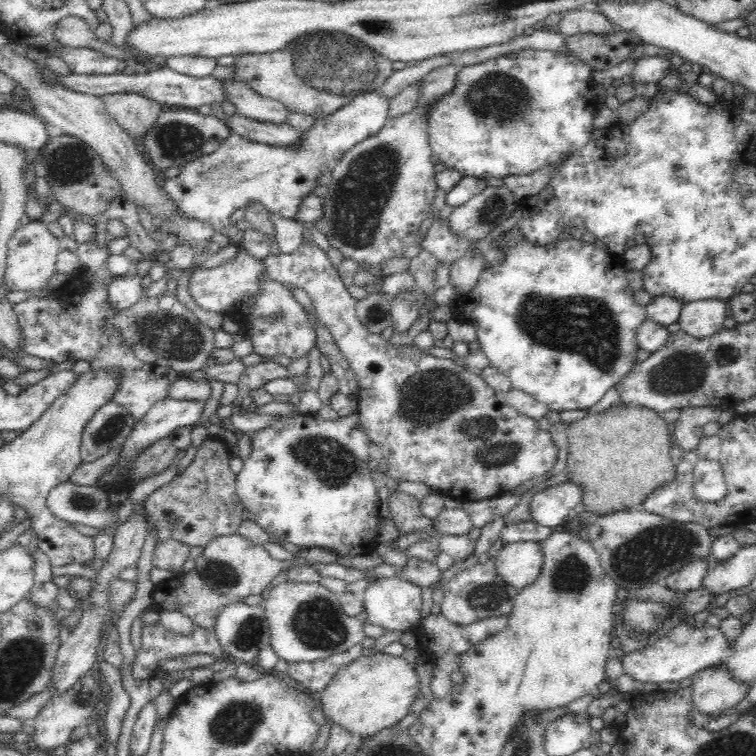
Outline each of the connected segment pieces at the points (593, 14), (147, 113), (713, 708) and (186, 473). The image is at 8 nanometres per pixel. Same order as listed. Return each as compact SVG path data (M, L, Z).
M589 7L567 11L558 22L558 31L567 37L580 33L610 34L616 30L617 26L606 16Z
M138 93L106 94L101 99L109 115L137 141L143 138L165 107Z
M727 664L707 666L692 678L692 698L696 711L718 714L744 700L752 682L734 680Z
M207 438L198 446L195 457L183 472L176 475L172 482L158 488L144 499L139 508L146 515L149 528L156 531L154 548L158 543L168 539L180 541L190 548L192 546L204 548L214 537L237 532L244 520L242 518L244 505L237 496L237 476L231 472L228 465L228 460L233 455L235 450L227 442Z

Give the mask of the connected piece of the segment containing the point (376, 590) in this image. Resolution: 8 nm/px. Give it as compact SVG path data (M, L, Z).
M391 576L376 577L365 588L363 597L364 611L368 614L367 623L378 625L386 631L413 630L421 620L421 587L410 580Z

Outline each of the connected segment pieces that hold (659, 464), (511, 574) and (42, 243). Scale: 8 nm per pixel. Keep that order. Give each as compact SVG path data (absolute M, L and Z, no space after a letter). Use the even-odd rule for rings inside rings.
M620 403L612 404L602 412L585 416L566 426L568 436L567 465L568 481L582 487L582 504L588 512L596 512L599 516L614 510L633 510L640 507L644 498L656 488L663 487L675 478L677 465L672 463L672 427L662 414L646 408L646 406L628 406Z
M532 541L505 543L494 558L498 574L515 589L524 589L541 573L542 547Z
M31 220L20 225L7 244L7 260L5 268L5 287L13 290L40 290L48 284L48 278L56 272L58 253L63 248L59 245L59 238L50 233L50 227L42 221Z

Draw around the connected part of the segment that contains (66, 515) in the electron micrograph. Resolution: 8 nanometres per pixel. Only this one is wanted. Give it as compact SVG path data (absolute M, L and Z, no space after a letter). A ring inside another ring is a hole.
M66 480L50 490L47 507L61 521L94 528L116 526L117 515L110 511L109 494L102 487L78 486Z

